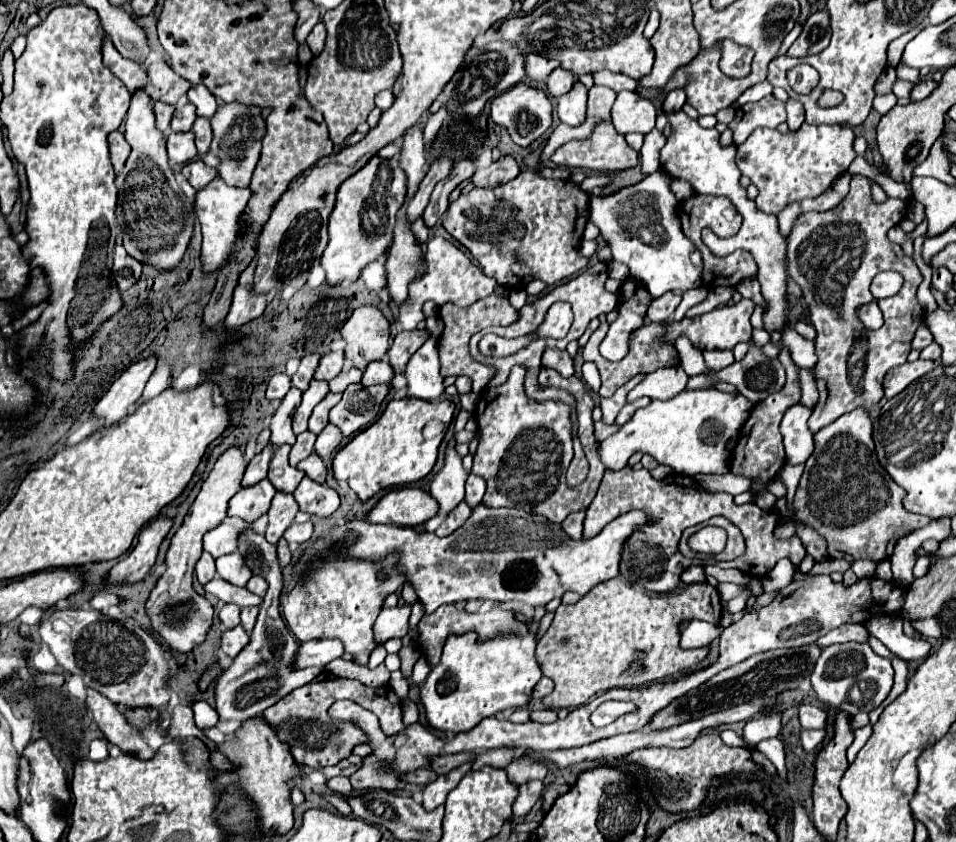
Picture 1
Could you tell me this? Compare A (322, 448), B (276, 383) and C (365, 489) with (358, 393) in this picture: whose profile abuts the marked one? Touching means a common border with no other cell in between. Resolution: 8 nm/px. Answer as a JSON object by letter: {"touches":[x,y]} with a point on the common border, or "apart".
{"A":{"touches":[338,427]},"B":"apart","C":{"touches":[370,423]}}

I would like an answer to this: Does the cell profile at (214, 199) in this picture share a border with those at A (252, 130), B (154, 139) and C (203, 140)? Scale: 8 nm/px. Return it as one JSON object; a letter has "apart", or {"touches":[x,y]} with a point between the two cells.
{"A":{"touches":[231,186]},"B":{"touches":[193,209]},"C":"apart"}

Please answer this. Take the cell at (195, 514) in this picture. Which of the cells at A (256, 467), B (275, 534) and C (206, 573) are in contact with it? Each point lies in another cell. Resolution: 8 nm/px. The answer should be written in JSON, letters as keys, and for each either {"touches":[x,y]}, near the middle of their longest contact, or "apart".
{"A":{"touches":[242,475]},"B":"apart","C":{"touches":[196,561]}}

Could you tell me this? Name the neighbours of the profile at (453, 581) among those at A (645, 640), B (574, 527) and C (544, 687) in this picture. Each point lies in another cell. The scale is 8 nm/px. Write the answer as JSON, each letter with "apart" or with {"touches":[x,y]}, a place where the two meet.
{"A":{"touches":[598,584]},"B":{"touches":[567,534]},"C":"apart"}

